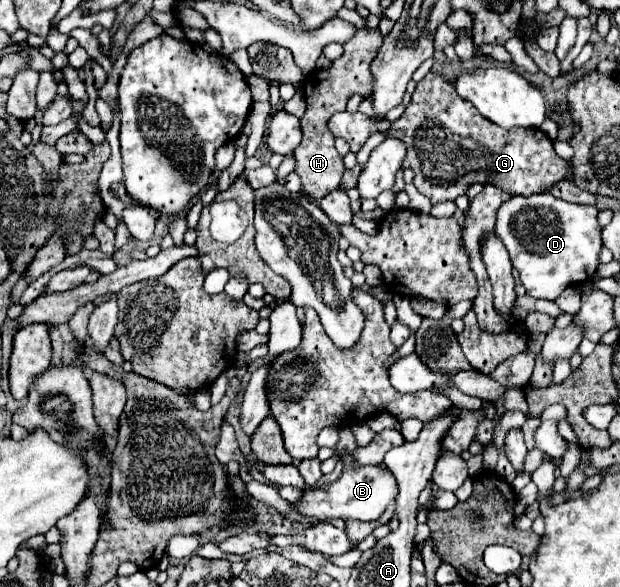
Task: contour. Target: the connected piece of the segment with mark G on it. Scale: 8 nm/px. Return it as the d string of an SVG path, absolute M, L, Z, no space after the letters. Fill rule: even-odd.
M433 72L417 84L413 100L399 120L375 122L361 112L341 112L331 116L329 128L335 136L349 142L351 152L359 152L367 138L375 132L401 140L407 146L407 156L401 168L411 168L415 172L413 184L431 200L431 204L455 200L475 182L495 184L513 196L531 196L545 192L555 182L563 180L567 172L567 162L555 154L553 142L539 128L499 128L491 120L483 118L471 102L457 96L453 80ZM449 132L461 138L473 138L475 142L447 142Z

